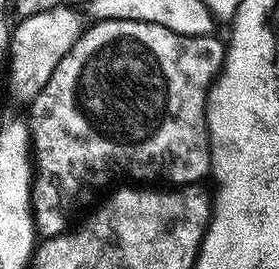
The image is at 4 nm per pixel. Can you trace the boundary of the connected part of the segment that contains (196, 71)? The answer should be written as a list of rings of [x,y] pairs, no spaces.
[[[102,19],[93,22],[80,34],[80,39],[58,61],[58,69],[50,73],[50,81],[30,104],[32,112],[26,115],[28,130],[32,133],[32,157],[34,178],[32,180],[32,216],[36,222],[37,236],[52,239],[62,235],[73,226],[72,218],[99,193],[103,187],[111,188],[117,181],[152,181],[161,179],[164,185],[196,185],[200,179],[208,179],[212,170],[212,148],[208,145],[208,92],[224,65],[225,44],[211,35],[179,35],[162,25],[129,19]]]

